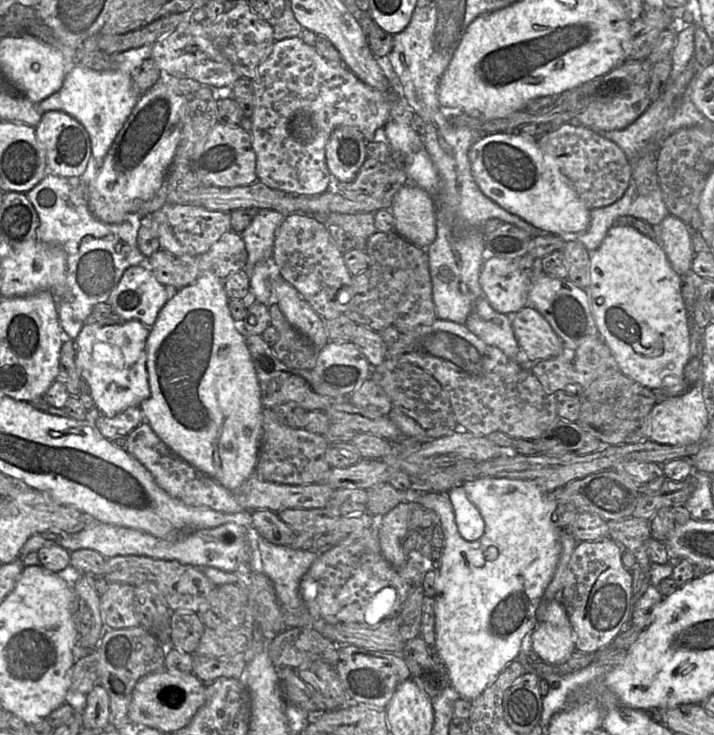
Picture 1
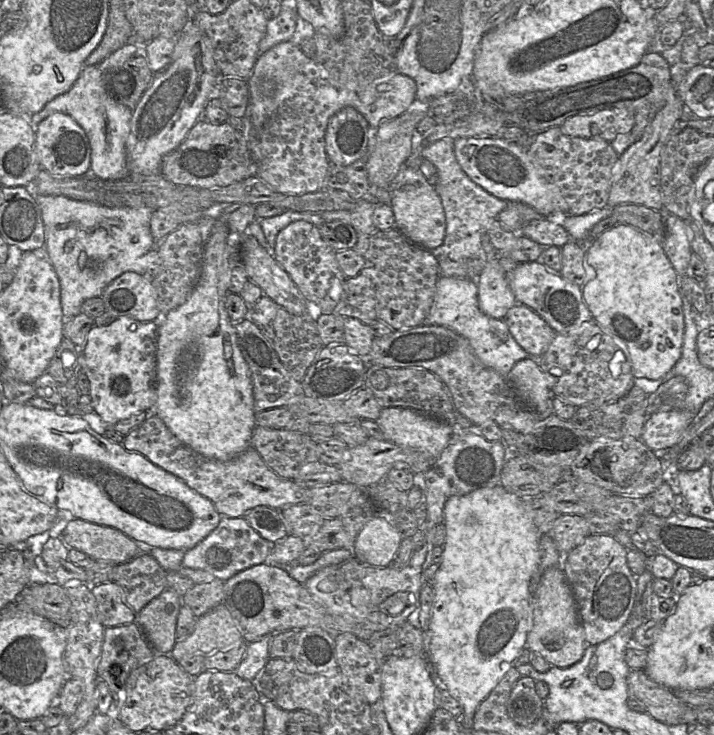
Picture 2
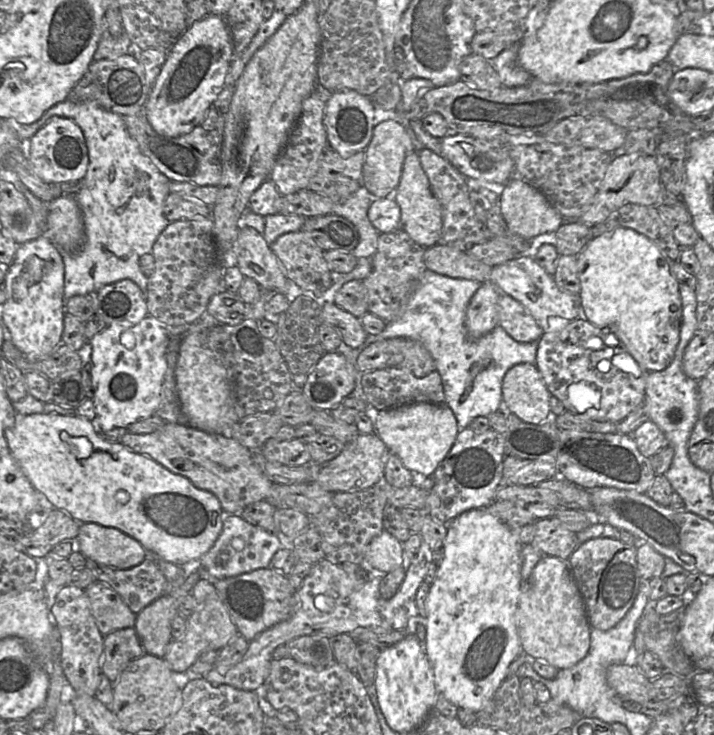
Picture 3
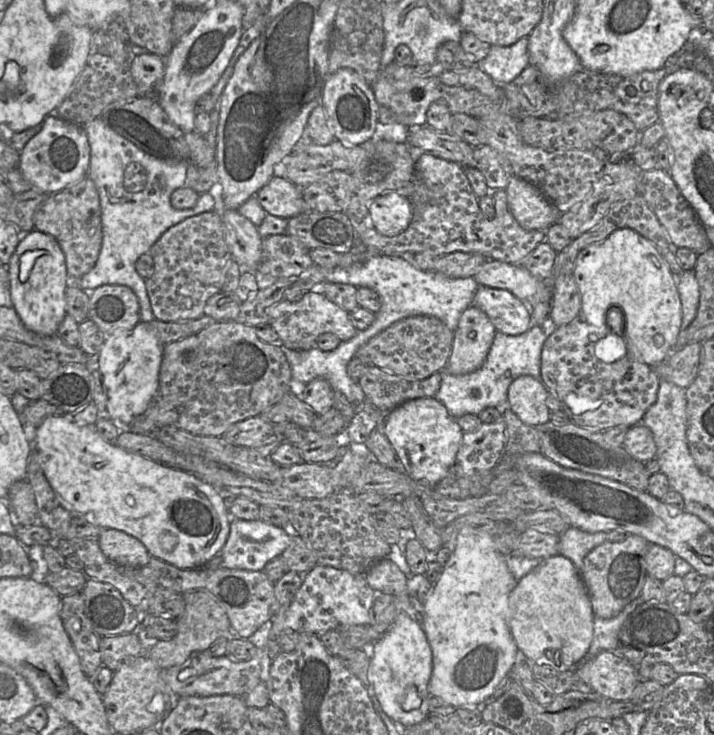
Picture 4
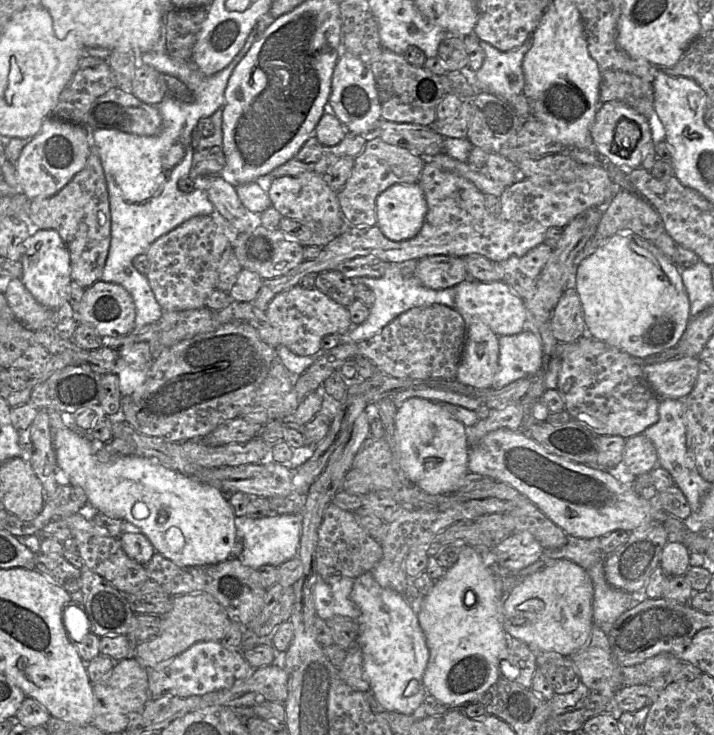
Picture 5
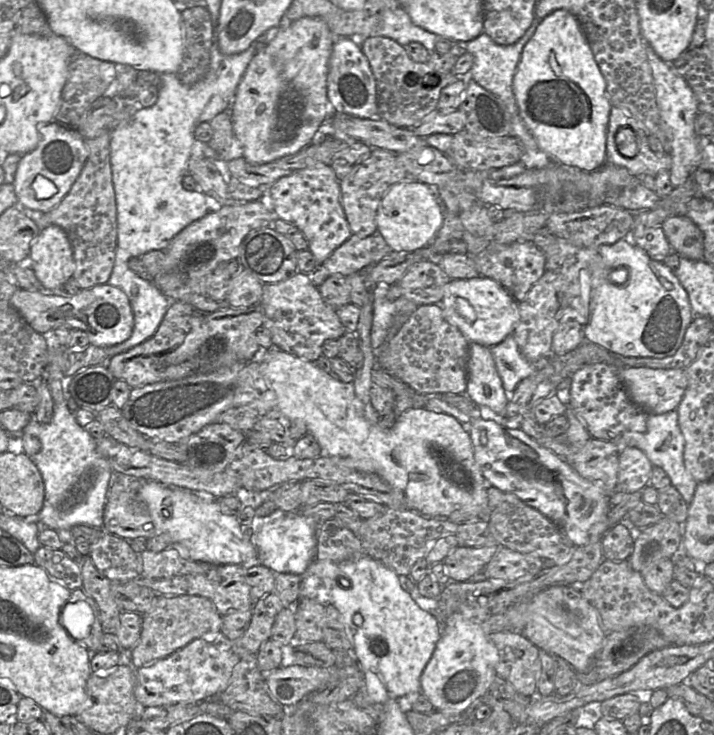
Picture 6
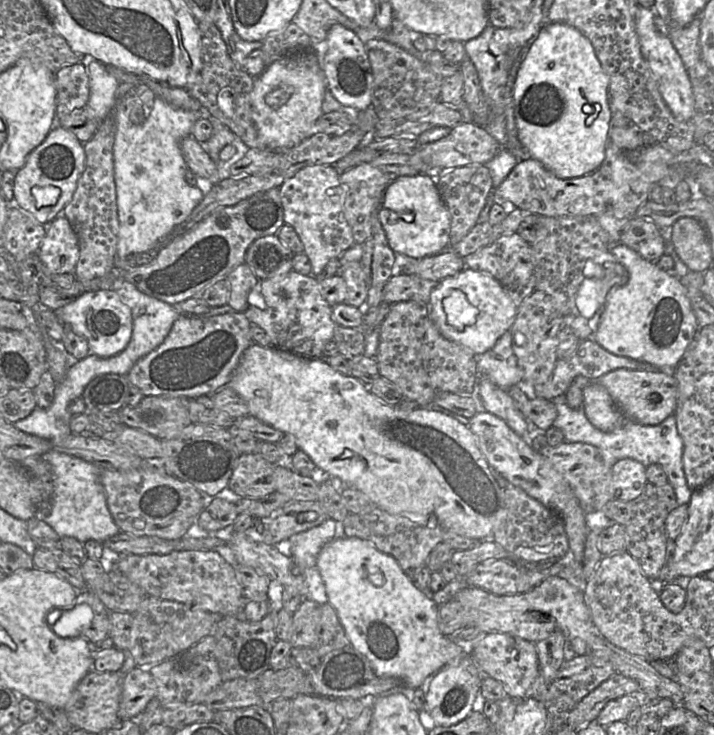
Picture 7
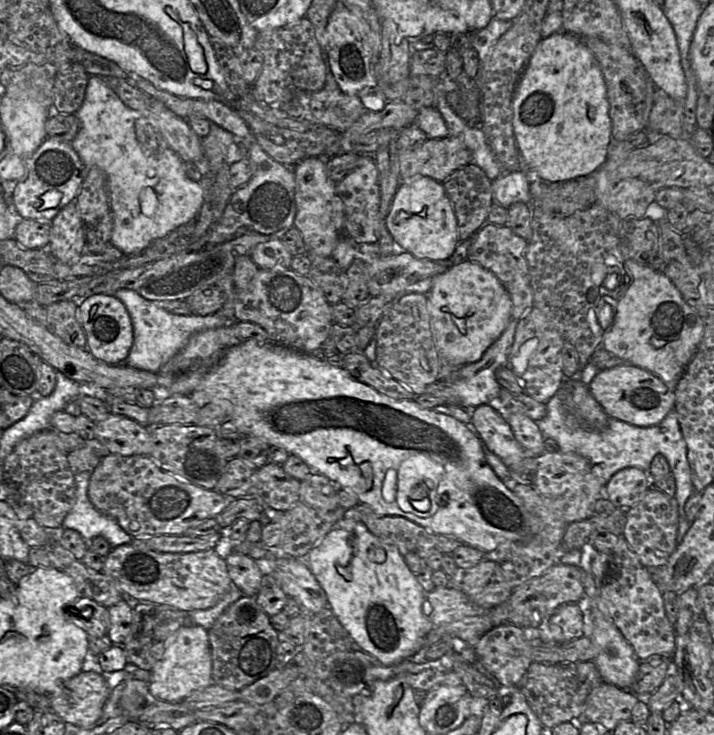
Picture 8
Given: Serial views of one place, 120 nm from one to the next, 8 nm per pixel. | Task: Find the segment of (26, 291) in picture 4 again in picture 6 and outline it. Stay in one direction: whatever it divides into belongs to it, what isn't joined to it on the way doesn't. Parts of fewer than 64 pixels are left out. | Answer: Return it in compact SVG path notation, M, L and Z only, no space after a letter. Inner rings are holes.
M49 225L41 229L30 248L29 266L43 286L51 291L73 277L73 248L63 228Z

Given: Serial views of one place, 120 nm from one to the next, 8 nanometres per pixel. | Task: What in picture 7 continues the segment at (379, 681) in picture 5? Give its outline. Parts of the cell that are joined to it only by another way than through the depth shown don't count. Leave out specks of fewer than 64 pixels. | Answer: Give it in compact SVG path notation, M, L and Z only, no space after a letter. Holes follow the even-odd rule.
M338 535L323 547L317 557L316 567L325 583L328 602L335 609L350 645L367 658L378 677L400 678L410 693L446 665L458 665L464 656L471 656L440 631L439 605L431 598L432 593L419 589L394 557L379 551L371 542Z

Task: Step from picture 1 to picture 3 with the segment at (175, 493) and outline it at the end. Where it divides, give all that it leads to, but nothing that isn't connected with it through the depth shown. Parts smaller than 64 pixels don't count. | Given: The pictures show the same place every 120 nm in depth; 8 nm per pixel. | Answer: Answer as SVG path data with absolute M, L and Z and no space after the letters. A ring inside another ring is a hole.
M166 422L160 429L149 434L126 432L121 443L136 453L146 455L171 472L188 478L194 486L214 494L227 514L239 514L249 504L267 500L273 482L263 472L256 451L253 451L229 434L209 433L188 424Z

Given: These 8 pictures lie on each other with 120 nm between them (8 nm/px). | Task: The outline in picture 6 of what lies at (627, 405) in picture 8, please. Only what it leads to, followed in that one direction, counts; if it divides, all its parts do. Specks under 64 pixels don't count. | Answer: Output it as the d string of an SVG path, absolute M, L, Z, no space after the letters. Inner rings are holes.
M624 367L619 377L630 399L649 414L676 410L688 382L685 369Z

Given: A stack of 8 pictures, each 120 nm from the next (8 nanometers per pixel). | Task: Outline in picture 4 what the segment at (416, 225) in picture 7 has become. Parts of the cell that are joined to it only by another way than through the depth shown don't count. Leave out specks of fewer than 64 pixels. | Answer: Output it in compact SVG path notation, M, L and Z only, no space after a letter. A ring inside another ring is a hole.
M385 192L370 202L370 224L384 236L401 233L408 227L411 219L412 204L410 198L403 192Z

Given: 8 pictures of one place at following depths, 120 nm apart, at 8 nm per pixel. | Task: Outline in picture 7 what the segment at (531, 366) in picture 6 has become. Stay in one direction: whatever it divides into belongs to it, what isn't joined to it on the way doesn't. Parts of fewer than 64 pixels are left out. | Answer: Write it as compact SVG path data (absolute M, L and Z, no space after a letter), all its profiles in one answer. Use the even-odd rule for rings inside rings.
M510 330L491 349L476 356L476 367L479 377L487 378L506 391L514 385L522 384L523 371L512 349Z

